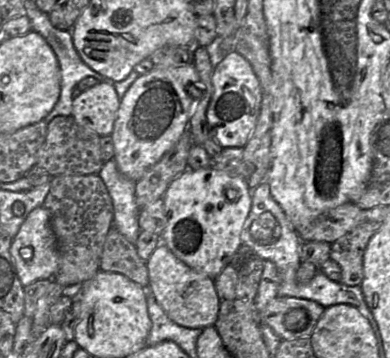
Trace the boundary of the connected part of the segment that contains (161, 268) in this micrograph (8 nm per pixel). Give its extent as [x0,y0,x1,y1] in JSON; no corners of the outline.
[146,243,219,328]

